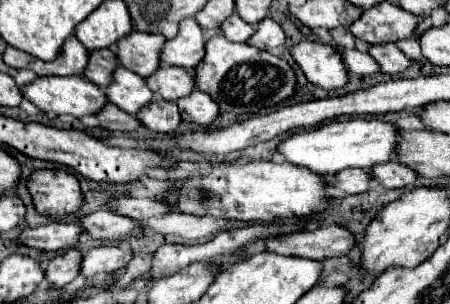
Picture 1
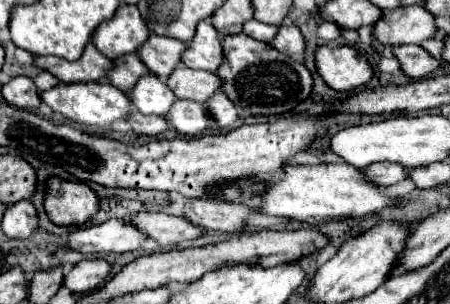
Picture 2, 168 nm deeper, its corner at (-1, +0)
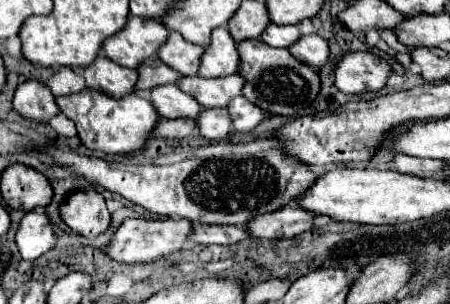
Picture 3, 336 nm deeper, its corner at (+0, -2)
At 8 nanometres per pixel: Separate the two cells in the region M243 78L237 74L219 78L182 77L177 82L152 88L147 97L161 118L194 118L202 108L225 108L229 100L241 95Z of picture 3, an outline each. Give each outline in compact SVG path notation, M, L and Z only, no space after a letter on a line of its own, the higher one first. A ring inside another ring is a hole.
M237 73L210 79L198 75L182 77L175 83L203 108L225 108L230 99L241 95L244 81Z
M176 83L156 86L149 90L147 97L161 118L194 118L203 108L189 94L178 89Z

